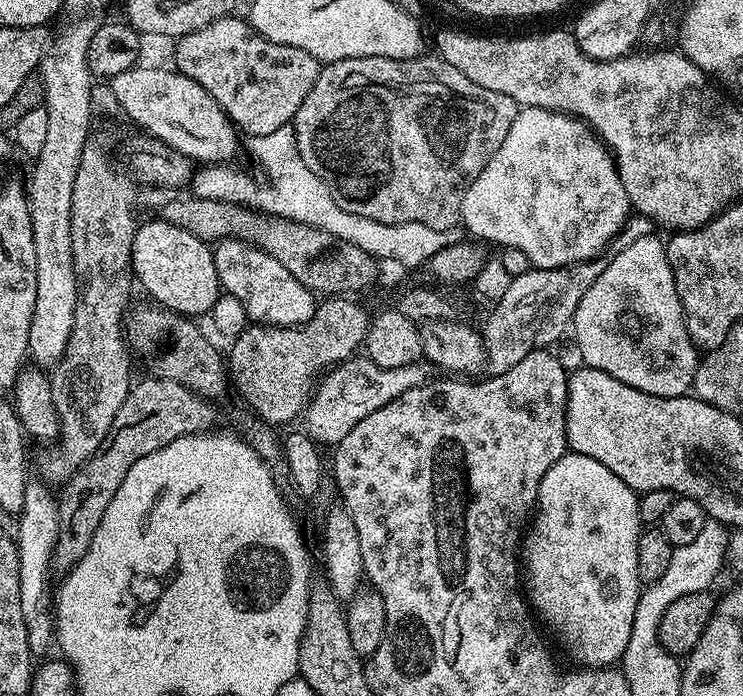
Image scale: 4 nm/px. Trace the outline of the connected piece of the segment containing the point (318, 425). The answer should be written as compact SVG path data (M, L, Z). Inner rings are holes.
M357 354L349 360L342 361L335 367L330 367L319 377L318 387L313 391L308 407L302 413L303 427L317 445L335 446L362 422L374 410L382 410L386 402L394 402L406 390L414 390L427 384L430 379L429 365L417 362L401 368L383 368L368 359L367 355Z

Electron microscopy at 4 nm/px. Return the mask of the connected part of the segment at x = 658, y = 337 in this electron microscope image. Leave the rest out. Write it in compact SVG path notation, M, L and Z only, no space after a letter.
M653 234L638 238L608 260L598 282L582 294L571 327L587 367L597 368L646 394L674 398L692 388L698 349L692 343L674 286L665 241Z

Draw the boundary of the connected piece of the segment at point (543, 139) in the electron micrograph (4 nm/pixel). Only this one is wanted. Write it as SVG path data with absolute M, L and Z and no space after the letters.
M521 107L517 111L514 126L510 126L510 134L506 134L506 142L498 146L498 150L486 162L482 174L474 178L470 190L466 190L466 198L462 198L462 210L460 218L463 227L469 237L481 242L487 242L495 246L500 244L501 249L517 248L526 254L531 267L533 268L565 268L571 264L580 264L583 260L595 260L601 255L603 248L607 249L612 243L612 239L624 231L624 224L627 223L630 215L630 205L626 186L622 186L622 178L616 169L616 161L613 160L611 152L604 144L604 141L577 116L567 116L565 112L555 112L549 108L525 108Z

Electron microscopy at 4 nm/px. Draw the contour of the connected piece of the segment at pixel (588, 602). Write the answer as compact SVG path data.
M569 450L562 458L558 458L558 462L554 462L554 466L550 466L550 470L546 470L546 478L542 478L538 490L530 527L522 540L522 576L523 579L524 576L528 579L528 588L526 584L527 603L531 605L534 612L534 607L536 607L535 615L541 621L544 619L556 631L557 638L564 643L565 650L576 659L573 661L577 665L585 668L606 668L624 659L626 642L630 642L630 626L634 626L634 610L638 606L638 598L642 591L638 578L638 538L641 531L640 501L637 493L633 492L630 486L626 486L626 482L622 482L622 478L618 478L618 474L606 470L606 466L602 466L602 462L594 462L594 458L586 458L586 454L578 454Z

